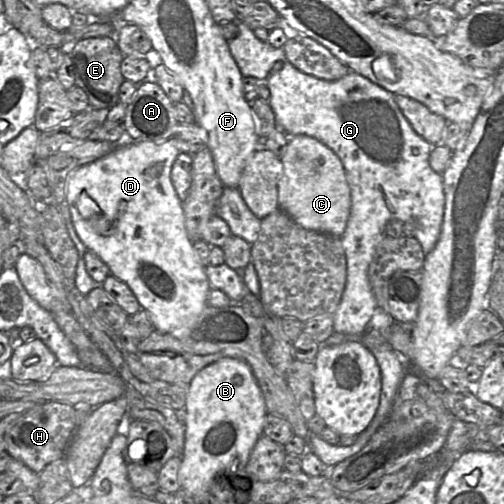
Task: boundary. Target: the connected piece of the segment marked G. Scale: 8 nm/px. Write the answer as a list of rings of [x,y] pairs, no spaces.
[[[236,20],[238,27],[238,34],[235,38],[228,41],[229,51],[234,58],[237,66],[243,77],[254,77],[259,80],[265,80],[265,84],[269,88],[270,97],[268,103],[270,104],[274,114],[277,126],[287,133],[288,136],[295,135],[307,135],[314,137],[324,143],[329,147],[341,160],[344,167],[346,180],[350,188],[350,197],[351,197],[351,209],[350,216],[346,229],[341,236],[341,243],[345,253],[346,259],[346,282],[345,288],[340,300],[340,303],[333,314],[333,326],[334,332],[339,332],[343,334],[348,334],[352,336],[361,337],[368,328],[368,323],[371,321],[371,318],[374,314],[375,309],[377,308],[377,301],[373,294],[371,284],[368,278],[368,270],[371,264],[371,261],[374,257],[376,248],[382,238],[385,236],[385,227],[391,220],[400,220],[402,222],[415,222],[415,235],[414,237],[419,241],[425,255],[429,254],[435,247],[441,232],[441,226],[444,216],[445,208],[445,192],[443,187],[443,177],[442,174],[436,173],[429,164],[430,152],[435,145],[427,142],[420,135],[418,135],[415,130],[412,128],[408,120],[405,118],[400,108],[394,99],[394,94],[386,89],[382,88],[378,84],[373,83],[366,77],[350,71],[346,76],[336,80],[336,81],[326,81],[319,78],[316,78],[312,75],[306,74],[295,66],[293,66],[285,57],[283,48],[276,48],[270,45],[268,42],[261,41],[256,37],[253,30],[249,28],[241,20]]]

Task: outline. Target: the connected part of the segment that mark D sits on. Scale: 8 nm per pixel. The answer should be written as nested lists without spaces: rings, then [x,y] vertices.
[[[173,137],[161,142],[134,141],[115,148],[105,156],[68,175],[65,200],[77,235],[109,268],[110,274],[126,283],[141,307],[147,311],[154,329],[174,337],[185,337],[208,305],[211,285],[205,267],[193,249],[185,216],[171,181],[171,169],[180,153]]]

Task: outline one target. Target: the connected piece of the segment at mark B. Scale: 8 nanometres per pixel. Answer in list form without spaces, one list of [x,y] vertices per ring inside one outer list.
[[[231,357],[212,362],[195,374],[187,390],[184,408],[185,443],[178,470],[178,481],[181,488],[191,496],[195,496],[209,491],[216,477],[225,477],[231,481],[237,472],[245,468],[255,443],[263,434],[264,418],[268,412],[262,391],[249,365]]]

